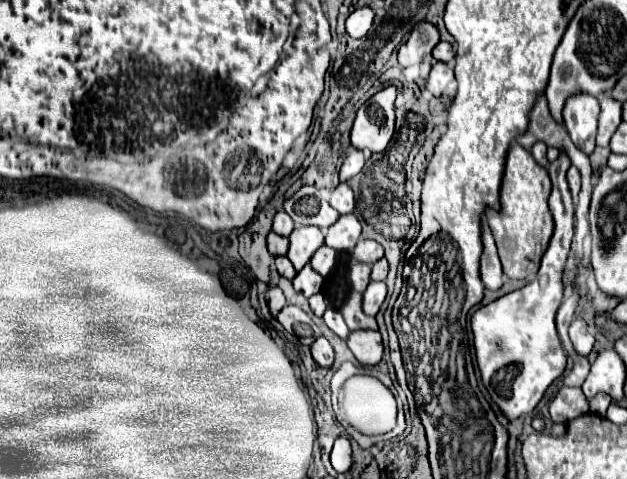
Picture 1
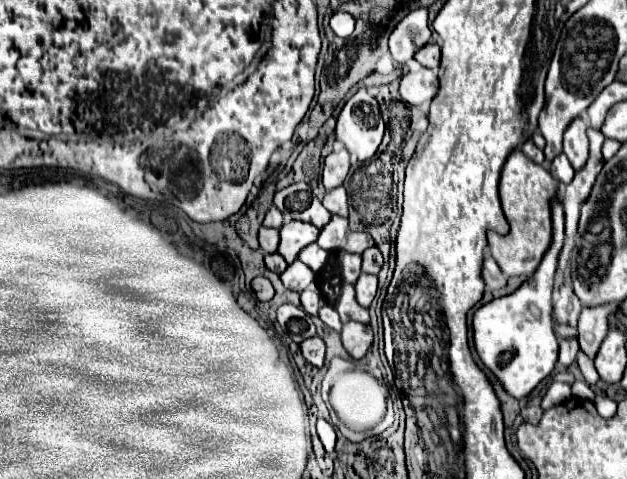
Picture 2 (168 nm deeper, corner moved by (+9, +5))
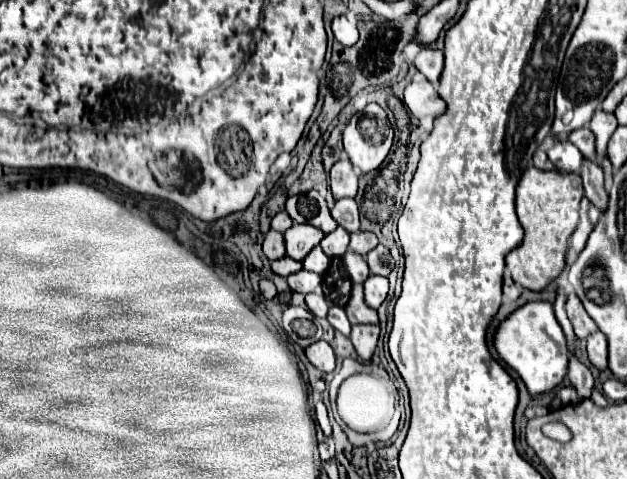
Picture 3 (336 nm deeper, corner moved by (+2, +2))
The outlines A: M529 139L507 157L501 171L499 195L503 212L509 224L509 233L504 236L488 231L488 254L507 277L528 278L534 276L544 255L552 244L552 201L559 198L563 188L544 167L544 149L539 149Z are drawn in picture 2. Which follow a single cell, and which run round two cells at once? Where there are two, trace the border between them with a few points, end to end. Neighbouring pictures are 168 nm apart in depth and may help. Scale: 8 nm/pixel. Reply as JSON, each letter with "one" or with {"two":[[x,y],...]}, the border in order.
{"A":{"two":[[519,149],[536,163],[543,165]]}}

